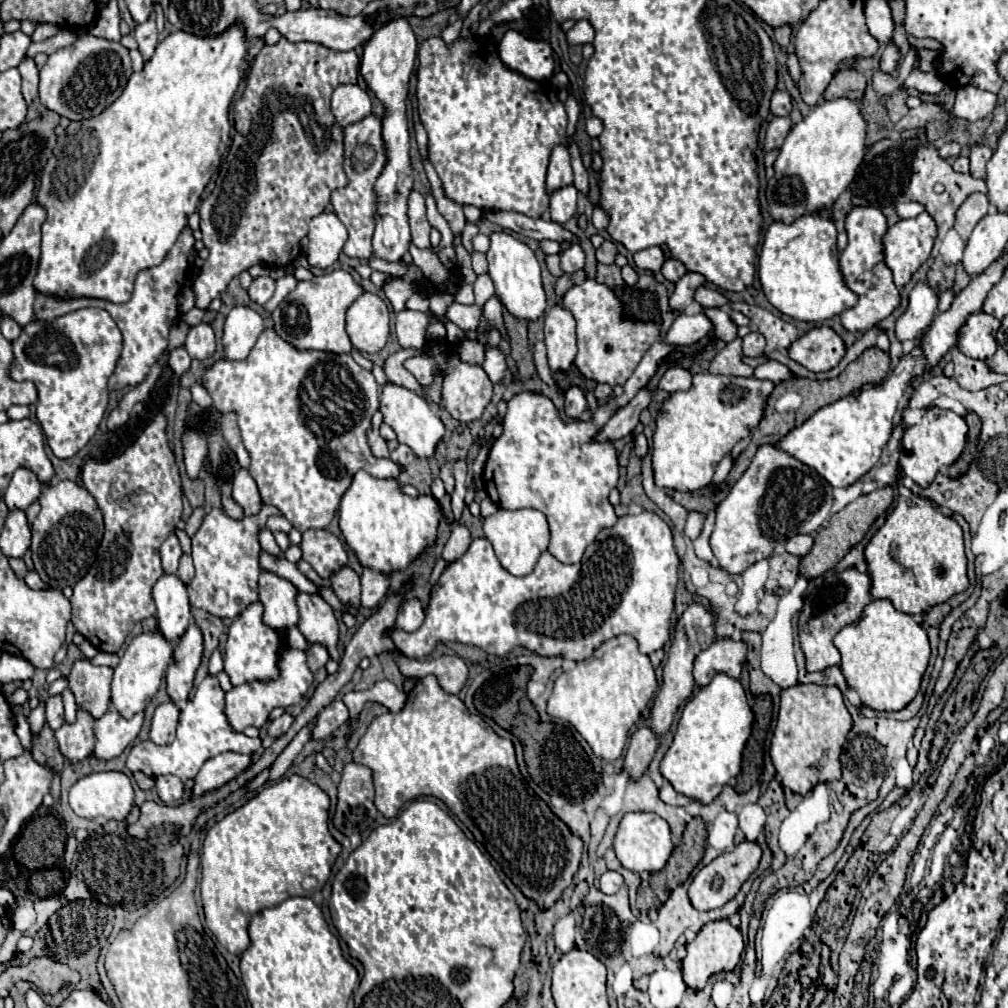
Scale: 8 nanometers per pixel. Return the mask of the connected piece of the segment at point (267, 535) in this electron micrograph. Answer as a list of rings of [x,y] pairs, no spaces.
[[[263,528],[258,534],[258,542],[262,550],[270,552],[270,554],[276,554],[276,556],[282,556],[278,544],[276,544],[273,533],[267,528]]]

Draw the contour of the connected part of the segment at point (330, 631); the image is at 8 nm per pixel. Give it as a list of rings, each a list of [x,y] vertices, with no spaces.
[[[298,592],[298,630],[304,634],[304,638],[314,644],[324,644],[330,652],[330,658],[338,662],[341,653],[338,650],[338,622],[334,618],[332,606],[322,600],[318,594],[306,594]]]

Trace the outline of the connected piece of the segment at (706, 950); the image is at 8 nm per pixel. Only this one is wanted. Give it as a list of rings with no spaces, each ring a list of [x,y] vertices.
[[[718,920],[702,926],[698,936],[686,946],[688,954],[682,960],[682,972],[684,972],[684,982],[692,990],[702,990],[708,982],[710,976],[720,974],[720,972],[732,972],[736,964],[740,962],[740,954],[744,952],[744,940],[738,928],[734,928],[728,920]]]

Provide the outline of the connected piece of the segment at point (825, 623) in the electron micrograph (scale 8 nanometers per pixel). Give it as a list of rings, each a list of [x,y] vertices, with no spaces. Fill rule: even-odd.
[[[848,568],[844,572],[826,572],[820,586],[816,586],[806,598],[804,598],[804,610],[800,612],[800,646],[806,656],[806,670],[818,672],[826,670],[830,666],[840,664],[840,652],[834,646],[834,636],[840,632],[840,628],[856,622],[862,614],[862,610],[872,602],[870,594],[870,578],[868,574],[858,572],[856,568]]]

